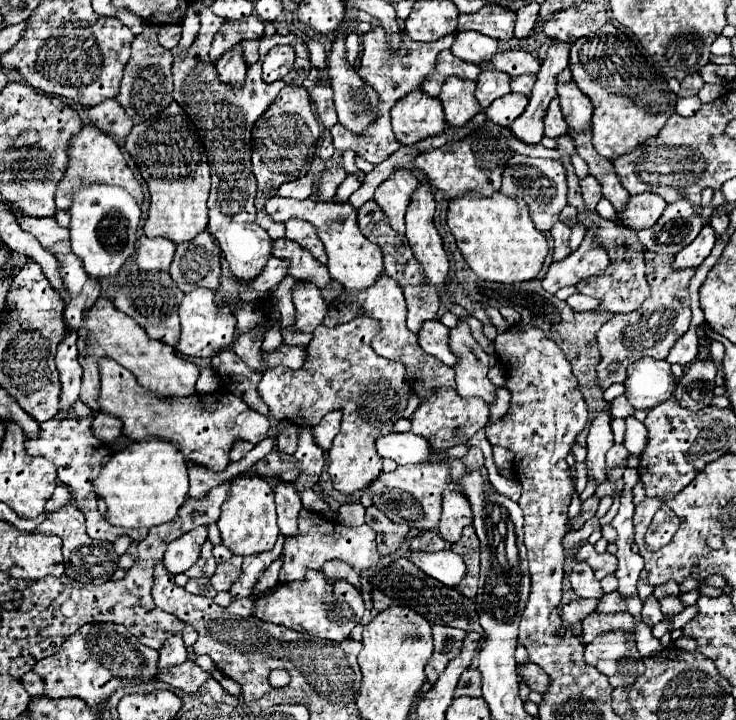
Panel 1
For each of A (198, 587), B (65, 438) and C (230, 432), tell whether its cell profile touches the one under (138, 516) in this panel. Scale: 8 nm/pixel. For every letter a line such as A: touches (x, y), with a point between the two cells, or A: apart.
A: apart
B: touches (99, 474)
C: touches (167, 441)

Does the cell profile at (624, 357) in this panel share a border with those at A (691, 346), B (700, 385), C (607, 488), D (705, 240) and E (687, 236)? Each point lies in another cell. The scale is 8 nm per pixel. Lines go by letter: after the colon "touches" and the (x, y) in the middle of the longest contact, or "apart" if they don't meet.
A: touches (674, 344)
B: apart
C: apart
D: touches (681, 268)
E: touches (659, 252)

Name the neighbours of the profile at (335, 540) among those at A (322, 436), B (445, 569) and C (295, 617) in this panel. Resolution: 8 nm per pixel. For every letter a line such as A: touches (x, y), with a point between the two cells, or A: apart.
A: apart
B: apart
C: touches (300, 580)

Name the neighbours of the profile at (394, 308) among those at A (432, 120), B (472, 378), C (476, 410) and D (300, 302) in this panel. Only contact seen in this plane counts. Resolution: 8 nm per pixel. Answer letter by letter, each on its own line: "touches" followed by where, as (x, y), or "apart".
A: apart
B: touches (455, 377)
C: touches (435, 390)
D: touches (326, 313)

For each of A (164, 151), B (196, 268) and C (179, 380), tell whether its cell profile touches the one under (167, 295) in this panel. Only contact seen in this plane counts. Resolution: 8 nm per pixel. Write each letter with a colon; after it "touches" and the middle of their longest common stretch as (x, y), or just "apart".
A: apart
B: touches (174, 283)
C: touches (141, 326)

